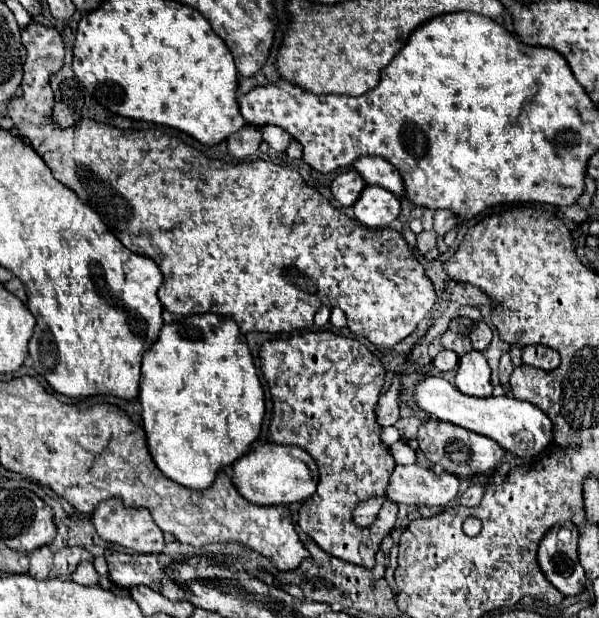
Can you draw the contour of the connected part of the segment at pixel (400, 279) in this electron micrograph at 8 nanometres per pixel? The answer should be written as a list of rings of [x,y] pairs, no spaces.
[[[24,81],[24,95],[18,99],[12,99],[8,103],[8,113],[18,131],[26,135],[30,145],[36,149],[36,153],[46,161],[46,165],[52,169],[54,177],[72,189],[86,205],[90,205],[102,221],[108,225],[108,229],[122,241],[124,247],[128,247],[132,253],[140,253],[150,257],[162,271],[166,285],[160,287],[158,299],[160,303],[170,311],[178,315],[200,315],[200,313],[216,313],[228,319],[234,319],[240,327],[242,333],[250,331],[260,331],[260,333],[290,333],[290,331],[300,331],[312,327],[314,313],[322,307],[340,307],[346,313],[348,319],[348,329],[354,335],[366,337],[370,343],[380,345],[380,347],[394,347],[398,341],[408,337],[418,323],[430,313],[430,309],[436,303],[436,291],[434,283],[430,277],[424,273],[424,267],[412,253],[412,249],[406,245],[402,235],[396,229],[368,229],[358,225],[354,219],[350,219],[344,211],[338,211],[332,207],[316,189],[308,187],[300,173],[274,165],[270,161],[250,161],[250,163],[238,163],[230,165],[224,161],[208,159],[204,153],[198,149],[178,141],[174,135],[168,135],[160,129],[150,129],[150,131],[122,131],[104,123],[96,123],[92,119],[82,119],[76,127],[72,129],[58,129],[50,123],[50,111],[52,111],[52,89],[50,83],[34,83],[34,81]]]

